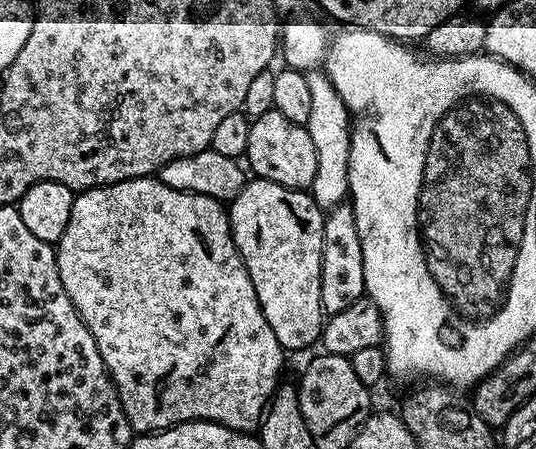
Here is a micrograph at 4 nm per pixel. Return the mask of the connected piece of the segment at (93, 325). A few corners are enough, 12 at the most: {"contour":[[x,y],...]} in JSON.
{"contour":[[74,198],[59,281],[134,432],[260,428],[287,352],[218,200]]}

